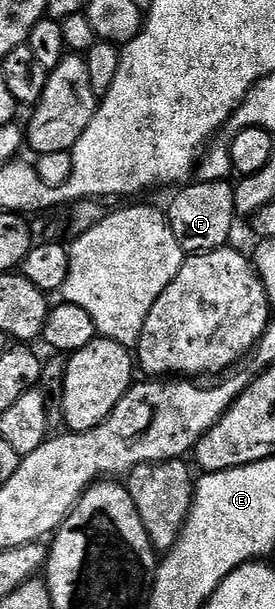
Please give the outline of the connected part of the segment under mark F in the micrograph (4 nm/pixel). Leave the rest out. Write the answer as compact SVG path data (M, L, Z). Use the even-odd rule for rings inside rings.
M197 180L195 184L185 184L185 189L169 203L168 209L166 208L168 226L174 231L174 239L178 239L178 243L188 255L227 246L228 236L232 233L232 220L236 221L238 217L233 186L227 180Z

